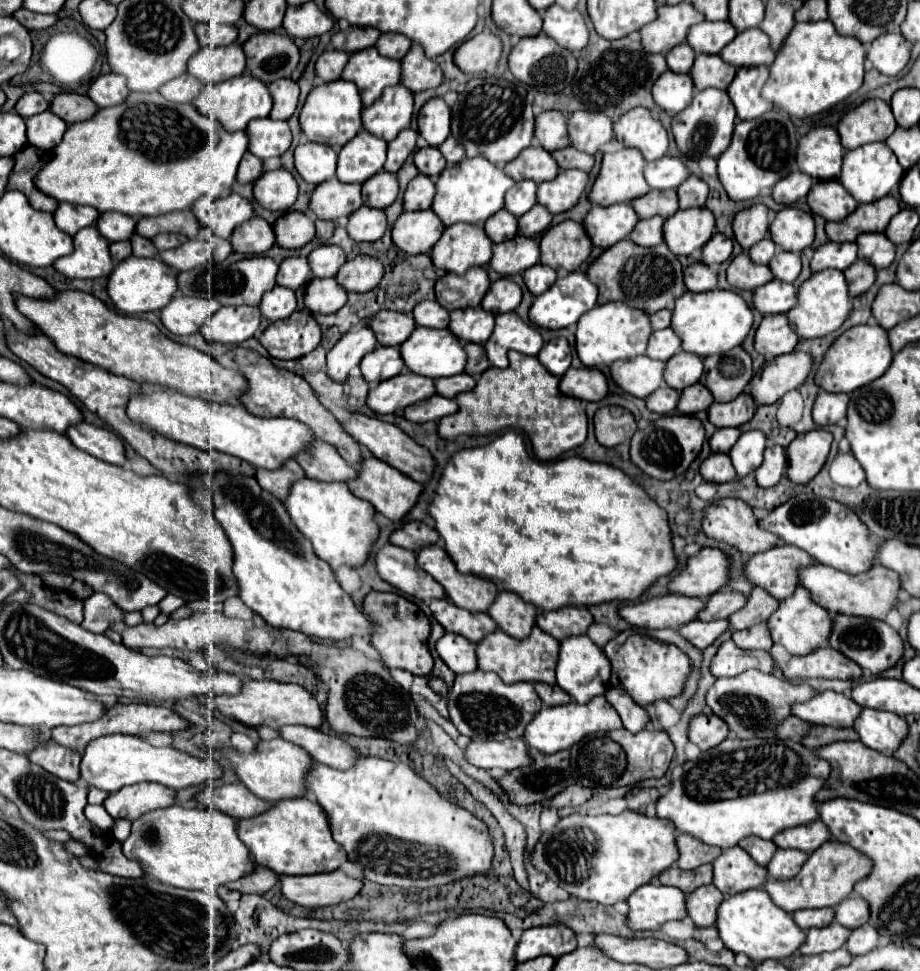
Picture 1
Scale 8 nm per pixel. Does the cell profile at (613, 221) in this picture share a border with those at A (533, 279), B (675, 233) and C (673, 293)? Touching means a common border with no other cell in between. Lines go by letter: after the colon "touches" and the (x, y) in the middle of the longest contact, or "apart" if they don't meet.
A: apart
B: apart
C: touches (616, 243)

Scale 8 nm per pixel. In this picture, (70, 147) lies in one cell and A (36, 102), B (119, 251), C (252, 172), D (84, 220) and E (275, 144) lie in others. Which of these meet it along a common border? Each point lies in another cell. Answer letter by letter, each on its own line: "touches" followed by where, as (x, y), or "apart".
A: apart
B: apart
C: touches (238, 166)
D: touches (81, 204)
E: touches (248, 139)

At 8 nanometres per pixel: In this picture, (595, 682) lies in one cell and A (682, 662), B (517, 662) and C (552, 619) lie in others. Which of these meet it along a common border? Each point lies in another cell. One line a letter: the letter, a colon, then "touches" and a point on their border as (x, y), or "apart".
A: touches (609, 662)
B: touches (556, 663)
C: touches (572, 635)

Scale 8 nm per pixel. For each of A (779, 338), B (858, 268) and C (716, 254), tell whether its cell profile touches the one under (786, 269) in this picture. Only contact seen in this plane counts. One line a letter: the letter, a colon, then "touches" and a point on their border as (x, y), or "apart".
A: apart
B: apart
C: apart

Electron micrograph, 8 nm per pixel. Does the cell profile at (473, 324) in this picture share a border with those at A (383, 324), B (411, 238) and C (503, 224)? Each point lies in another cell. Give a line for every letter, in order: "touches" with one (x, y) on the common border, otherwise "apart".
A: apart
B: apart
C: apart

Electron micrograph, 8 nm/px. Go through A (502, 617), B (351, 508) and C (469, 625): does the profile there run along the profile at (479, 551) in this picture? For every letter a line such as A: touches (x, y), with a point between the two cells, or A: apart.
A: touches (521, 597)
B: apart
C: apart

